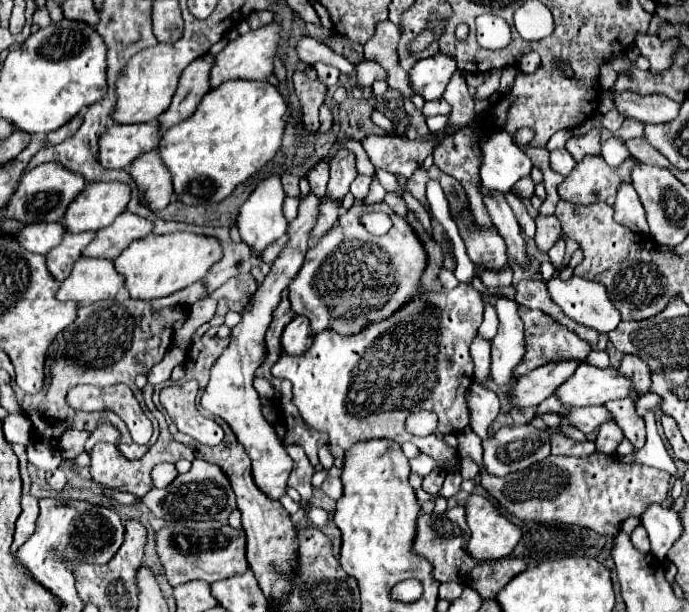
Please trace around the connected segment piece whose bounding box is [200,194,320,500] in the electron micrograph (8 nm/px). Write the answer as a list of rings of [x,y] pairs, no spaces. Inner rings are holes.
[[[308,194],[298,210],[298,216],[294,222],[290,222],[288,228],[288,244],[280,252],[280,256],[274,260],[272,270],[266,274],[264,282],[256,290],[256,294],[250,298],[250,306],[240,312],[242,320],[232,328],[230,344],[228,348],[218,356],[210,370],[210,382],[202,394],[200,404],[212,412],[214,416],[220,416],[224,422],[230,424],[232,432],[236,434],[238,442],[246,448],[246,454],[252,460],[252,478],[254,484],[272,500],[280,500],[286,494],[286,480],[292,470],[292,458],[286,454],[284,444],[278,440],[272,424],[268,424],[260,412],[260,396],[252,386],[254,372],[264,360],[266,344],[264,344],[264,334],[268,330],[268,324],[272,322],[272,312],[276,304],[280,302],[280,294],[288,284],[294,280],[298,270],[302,268],[304,254],[308,250],[308,240],[310,240],[310,230],[316,224],[316,212],[318,212],[318,202],[320,198],[314,194]]]

